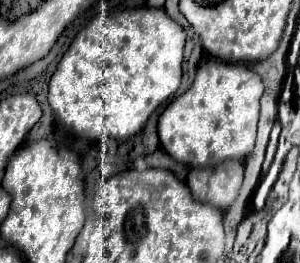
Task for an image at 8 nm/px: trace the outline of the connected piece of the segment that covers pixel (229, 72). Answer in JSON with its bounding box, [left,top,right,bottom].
[157,64,263,168]

